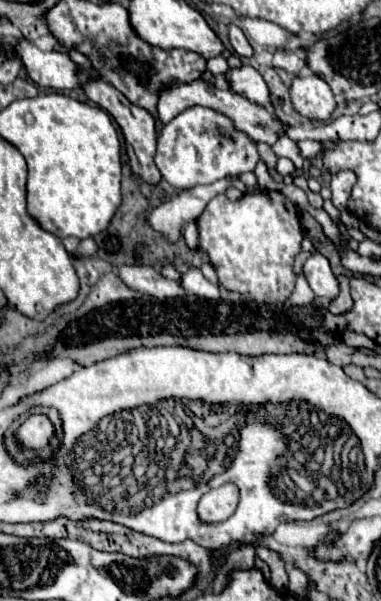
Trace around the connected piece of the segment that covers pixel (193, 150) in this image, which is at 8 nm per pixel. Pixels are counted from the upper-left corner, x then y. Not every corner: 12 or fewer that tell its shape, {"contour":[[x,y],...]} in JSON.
{"contour":[[210,108],[162,126],[154,162],[174,188],[252,172],[256,142]]}

